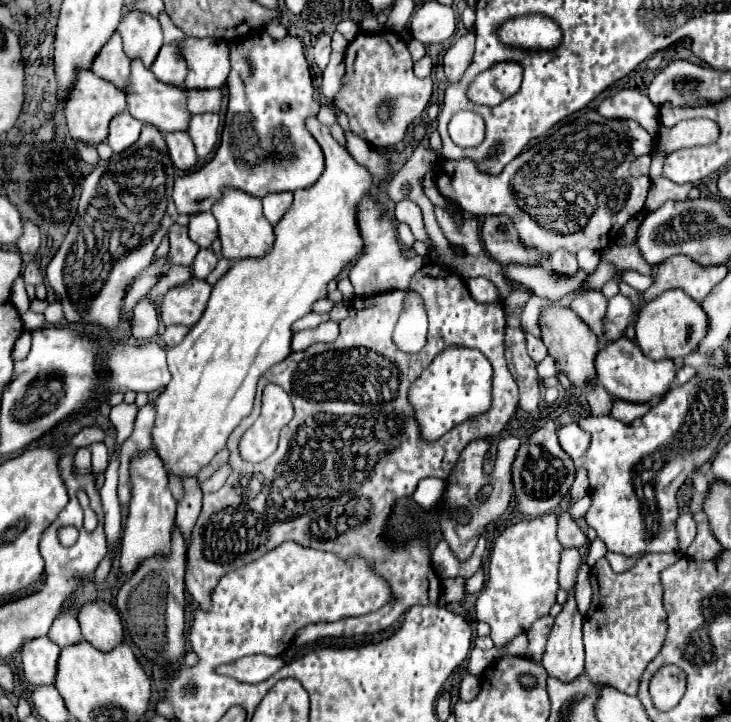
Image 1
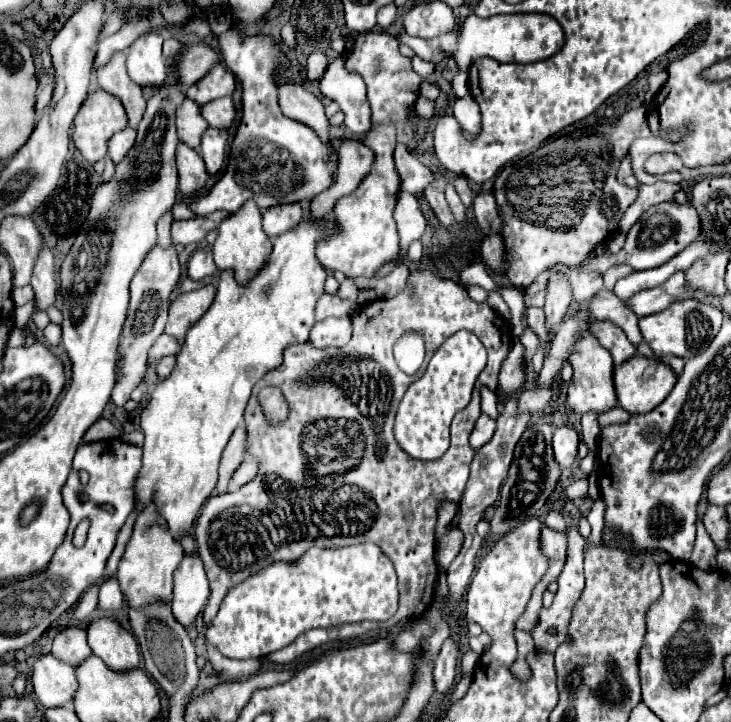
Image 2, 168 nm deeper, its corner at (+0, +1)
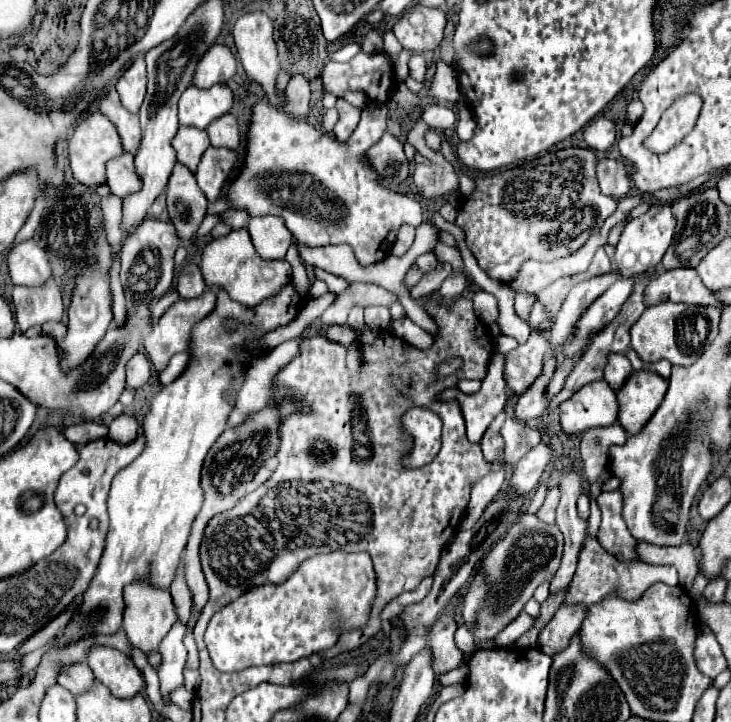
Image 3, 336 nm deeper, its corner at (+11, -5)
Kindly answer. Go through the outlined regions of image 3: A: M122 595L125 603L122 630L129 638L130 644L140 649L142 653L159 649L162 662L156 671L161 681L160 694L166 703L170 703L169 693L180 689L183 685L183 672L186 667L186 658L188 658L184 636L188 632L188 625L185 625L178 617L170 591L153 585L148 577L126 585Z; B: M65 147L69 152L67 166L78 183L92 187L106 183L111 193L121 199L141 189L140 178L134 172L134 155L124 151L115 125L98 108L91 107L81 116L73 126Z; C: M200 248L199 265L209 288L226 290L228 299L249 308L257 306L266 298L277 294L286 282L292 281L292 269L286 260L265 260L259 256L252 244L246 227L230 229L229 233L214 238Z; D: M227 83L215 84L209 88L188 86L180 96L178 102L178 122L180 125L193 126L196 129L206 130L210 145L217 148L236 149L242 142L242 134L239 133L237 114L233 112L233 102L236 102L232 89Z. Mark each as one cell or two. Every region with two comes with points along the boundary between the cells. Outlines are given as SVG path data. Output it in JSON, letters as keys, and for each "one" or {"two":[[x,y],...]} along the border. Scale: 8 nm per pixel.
{"A":{"two":[[179,618],[160,640],[158,648]]},"B":{"two":[[124,151],[111,157],[105,163],[104,176],[106,182]]},"C":"one","D":{"two":[[232,112],[225,112],[220,115],[207,129]]}}

